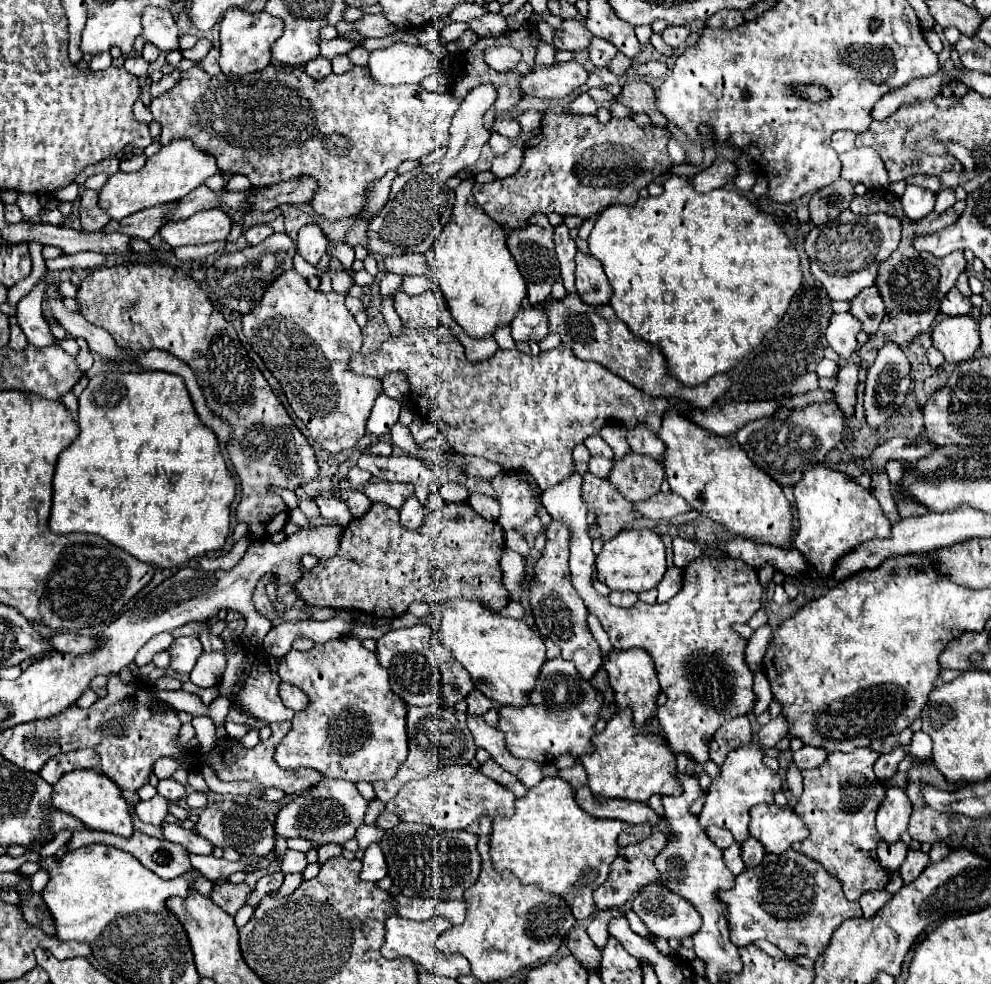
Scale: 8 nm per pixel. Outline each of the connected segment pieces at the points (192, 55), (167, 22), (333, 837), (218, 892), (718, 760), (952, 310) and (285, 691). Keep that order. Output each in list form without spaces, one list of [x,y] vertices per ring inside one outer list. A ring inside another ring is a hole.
[[[199,38],[197,40],[197,44],[193,46],[193,48],[189,48],[189,50],[183,50],[181,54],[183,54],[183,58],[189,58],[189,60],[193,60],[193,62],[201,62],[207,54],[209,54],[209,50],[211,50],[211,40],[207,40],[207,38]]]
[[[145,8],[143,30],[139,34],[139,40],[135,40],[135,50],[139,52],[147,42],[155,44],[161,52],[179,50],[179,30],[171,12],[161,8]]]
[[[325,776],[305,794],[297,796],[289,804],[285,804],[277,812],[275,832],[277,836],[289,838],[305,838],[311,840],[315,846],[323,844],[345,844],[349,838],[355,836],[355,830],[363,824],[363,816],[367,810],[367,802],[357,792],[353,782],[347,780],[327,780]]]
[[[225,882],[221,886],[215,886],[213,892],[211,892],[211,900],[221,908],[225,910],[229,916],[235,916],[237,910],[241,906],[247,904],[251,896],[251,886],[249,884],[231,884],[231,882]]]
[[[747,716],[733,718],[715,732],[711,746],[709,746],[709,756],[719,766],[727,758],[727,752],[731,752],[743,744],[749,744],[749,742],[751,742],[749,718]]]
[[[951,288],[947,292],[947,296],[943,298],[939,312],[945,314],[945,316],[963,316],[963,314],[971,312],[971,302],[957,288]]]
[[[287,682],[279,684],[279,696],[281,696],[281,702],[291,710],[303,710],[309,704],[309,698],[297,686],[291,686]]]

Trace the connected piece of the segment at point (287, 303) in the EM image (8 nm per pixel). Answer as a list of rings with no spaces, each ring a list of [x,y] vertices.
[[[295,270],[283,272],[283,276],[279,276],[267,288],[255,310],[243,316],[243,332],[271,374],[281,382],[293,412],[303,420],[317,444],[321,444],[331,454],[339,454],[353,448],[365,436],[365,424],[369,420],[375,398],[383,392],[383,386],[381,380],[357,376],[347,366],[349,358],[361,352],[361,328],[345,308],[345,296],[337,292],[323,294],[319,290],[311,290],[307,280]]]

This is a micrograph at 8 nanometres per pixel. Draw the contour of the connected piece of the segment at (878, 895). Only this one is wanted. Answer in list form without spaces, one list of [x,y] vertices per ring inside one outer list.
[[[885,890],[863,894],[863,896],[859,898],[859,904],[861,904],[861,908],[863,908],[863,916],[865,916],[865,918],[871,918],[889,898],[891,898],[891,894],[887,894]]]

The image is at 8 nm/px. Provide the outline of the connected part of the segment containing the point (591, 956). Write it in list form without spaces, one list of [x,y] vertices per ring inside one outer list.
[[[573,928],[569,932],[569,950],[571,954],[585,964],[585,968],[595,968],[601,962],[601,950],[591,942],[583,928]]]

